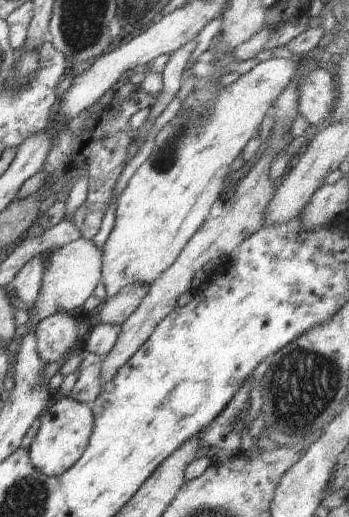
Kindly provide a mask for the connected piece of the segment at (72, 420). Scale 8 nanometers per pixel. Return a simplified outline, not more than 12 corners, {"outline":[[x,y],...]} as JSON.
{"outline":[[56,396],[29,457],[57,477],[82,456],[91,406]]}

